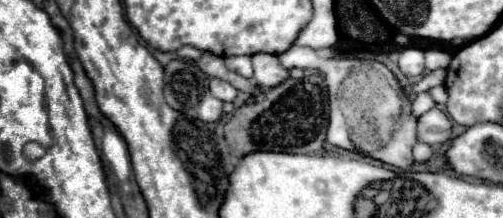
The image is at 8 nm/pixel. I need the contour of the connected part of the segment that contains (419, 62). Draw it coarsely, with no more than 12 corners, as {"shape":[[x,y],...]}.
{"shape":[[402,50],[398,66],[410,78],[424,72],[424,50]]}

